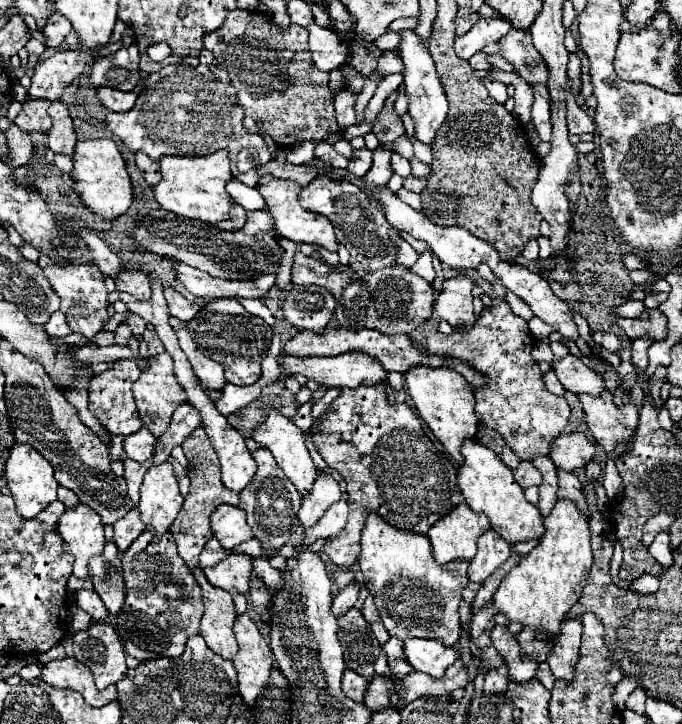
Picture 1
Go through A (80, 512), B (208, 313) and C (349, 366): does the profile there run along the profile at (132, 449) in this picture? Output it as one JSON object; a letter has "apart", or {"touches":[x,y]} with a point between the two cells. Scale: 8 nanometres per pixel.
{"A":"apart","B":"apart","C":"apart"}

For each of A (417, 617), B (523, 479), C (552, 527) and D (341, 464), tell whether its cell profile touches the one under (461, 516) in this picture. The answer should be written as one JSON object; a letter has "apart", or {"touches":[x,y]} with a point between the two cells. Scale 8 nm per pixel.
{"A":{"touches":[433,557]},"B":"apart","C":"apart","D":{"touches":[445,515]}}

